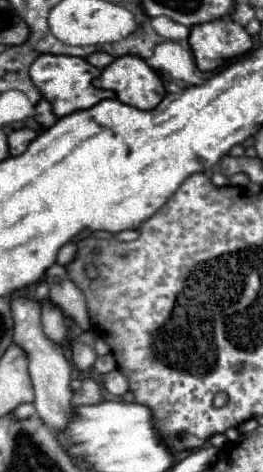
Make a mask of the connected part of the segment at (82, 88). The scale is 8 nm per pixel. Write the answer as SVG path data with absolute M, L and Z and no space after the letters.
M41 54L31 70L31 80L35 82L35 86L41 90L43 98L53 106L53 112L57 118L63 118L75 110L85 110L95 106L97 102L105 100L105 98L113 98L115 94L103 88L93 86L93 80L101 76L101 70L91 66L85 58L75 58L75 56L57 56L57 54Z

